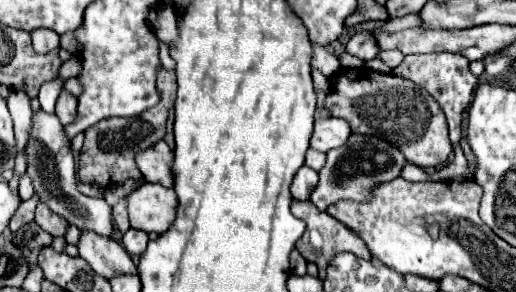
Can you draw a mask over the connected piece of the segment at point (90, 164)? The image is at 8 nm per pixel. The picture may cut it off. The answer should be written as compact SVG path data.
M162 68L158 74L158 88L162 100L160 104L156 104L156 108L150 108L134 118L106 118L84 132L84 146L80 150L80 172L78 172L80 182L98 182L104 186L112 186L120 184L126 178L140 178L134 154L164 138L168 110L174 106L176 100L176 76Z

